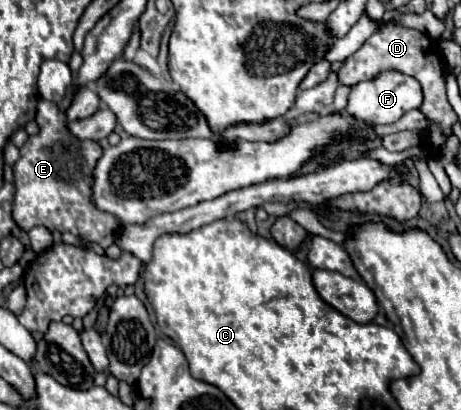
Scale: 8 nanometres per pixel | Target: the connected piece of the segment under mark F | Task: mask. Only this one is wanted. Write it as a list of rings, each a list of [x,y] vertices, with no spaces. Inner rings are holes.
[[[385,70],[375,78],[359,82],[351,88],[347,112],[351,112],[357,120],[367,120],[373,124],[391,124],[399,120],[405,112],[413,108],[421,108],[421,104],[423,104],[423,92],[421,92],[421,84],[415,78],[399,70]]]

